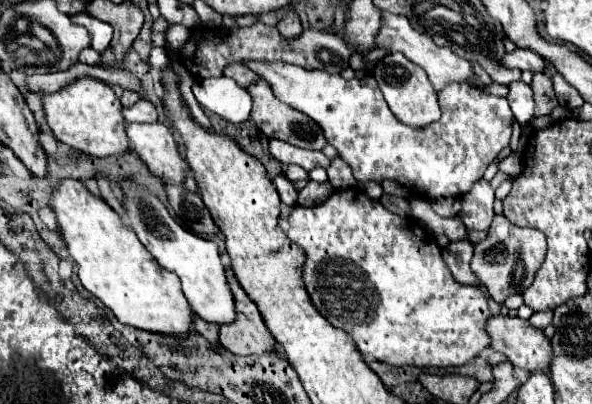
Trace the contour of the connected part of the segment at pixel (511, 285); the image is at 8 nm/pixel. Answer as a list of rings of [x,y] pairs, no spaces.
[[[496,215],[492,227],[488,229],[488,239],[474,245],[472,271],[478,281],[488,289],[490,297],[496,303],[504,303],[506,297],[524,293],[544,261],[546,255],[546,239],[538,229],[522,229],[512,225],[504,215]]]

